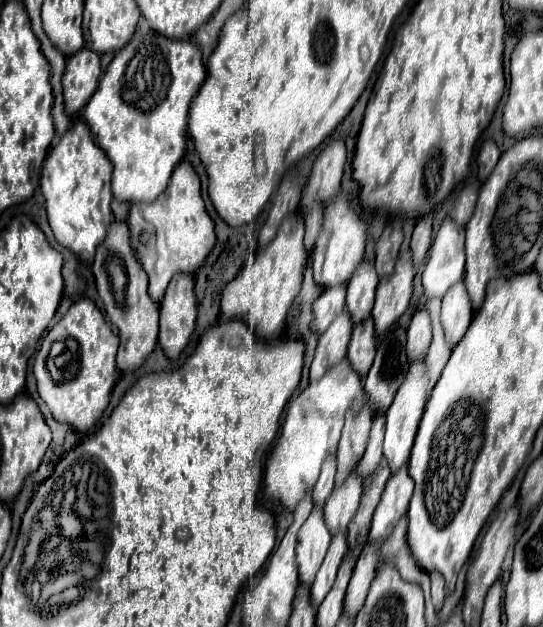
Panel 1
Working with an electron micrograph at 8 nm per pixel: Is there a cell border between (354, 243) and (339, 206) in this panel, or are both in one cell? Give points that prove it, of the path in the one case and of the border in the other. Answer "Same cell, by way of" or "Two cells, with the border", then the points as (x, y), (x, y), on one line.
Same cell, by way of (352, 231)

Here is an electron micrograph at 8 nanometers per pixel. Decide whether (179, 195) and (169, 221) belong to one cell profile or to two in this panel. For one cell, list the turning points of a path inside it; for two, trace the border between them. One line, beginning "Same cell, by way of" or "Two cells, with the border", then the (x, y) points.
Same cell, by way of (173, 208)

